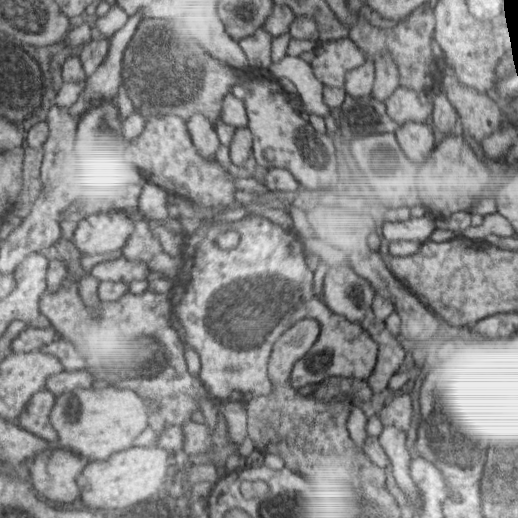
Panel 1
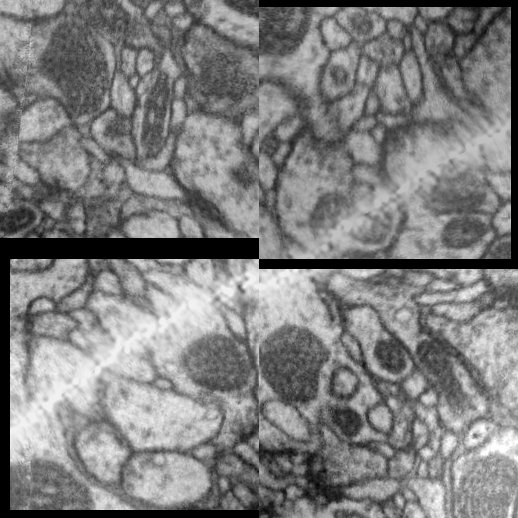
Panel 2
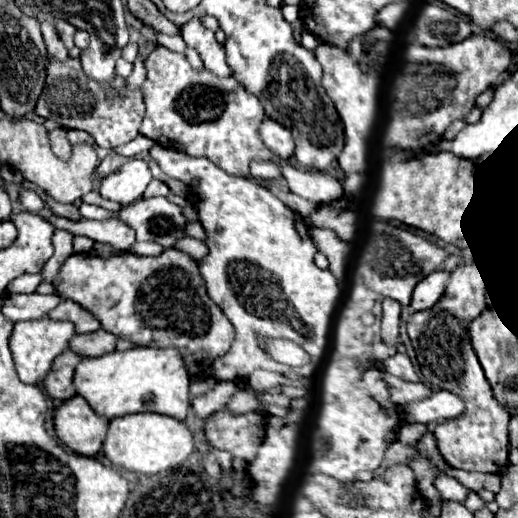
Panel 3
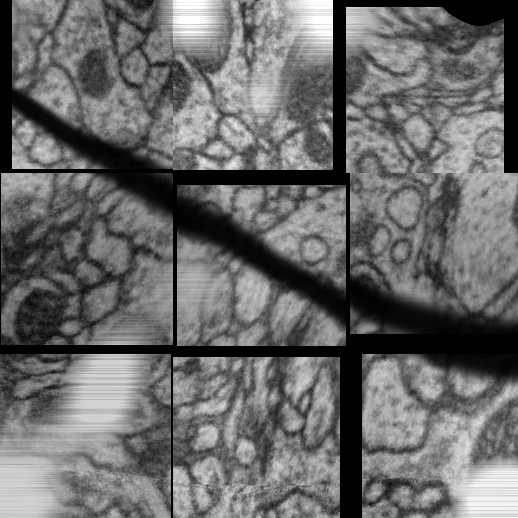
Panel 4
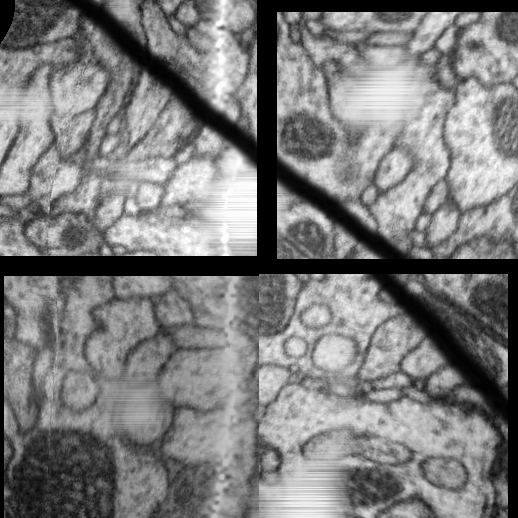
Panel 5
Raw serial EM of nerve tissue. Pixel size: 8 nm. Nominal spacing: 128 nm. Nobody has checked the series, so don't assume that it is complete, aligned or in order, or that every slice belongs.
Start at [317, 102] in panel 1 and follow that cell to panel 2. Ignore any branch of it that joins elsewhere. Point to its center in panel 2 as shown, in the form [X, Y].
[361, 146]

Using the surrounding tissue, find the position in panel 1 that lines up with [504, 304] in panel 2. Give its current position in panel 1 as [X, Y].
[442, 236]

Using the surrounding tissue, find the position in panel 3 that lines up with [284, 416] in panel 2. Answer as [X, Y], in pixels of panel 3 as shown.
[253, 334]

